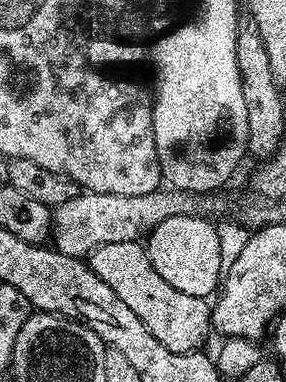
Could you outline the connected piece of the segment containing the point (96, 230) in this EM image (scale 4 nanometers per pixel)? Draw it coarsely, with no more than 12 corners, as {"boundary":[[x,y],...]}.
{"boundary":[[174,187],[149,195],[80,191],[54,206],[50,240],[80,259],[195,213]]}

